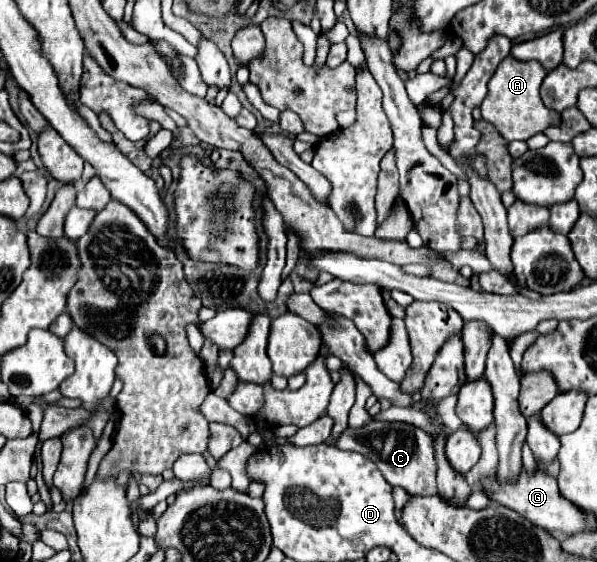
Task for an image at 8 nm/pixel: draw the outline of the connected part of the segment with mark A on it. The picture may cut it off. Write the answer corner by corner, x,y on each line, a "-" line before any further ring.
515,57
503,59
495,75
489,81
489,93
481,103
481,115
485,121
493,123
507,141
527,141
529,137
545,131
549,125
559,125
561,115
543,105
539,87
547,71
537,61
517,61

